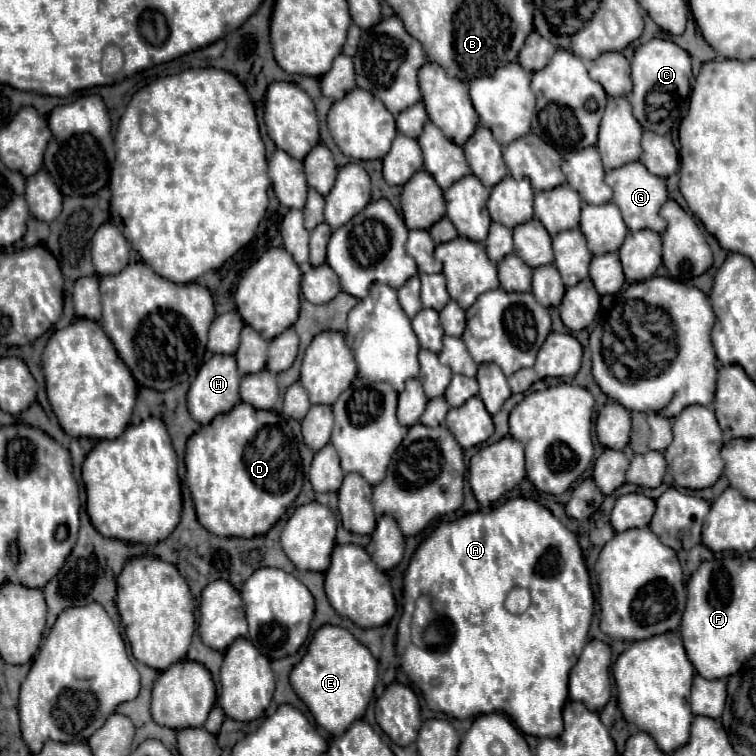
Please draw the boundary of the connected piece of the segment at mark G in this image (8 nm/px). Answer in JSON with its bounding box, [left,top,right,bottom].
[605,161,669,233]

